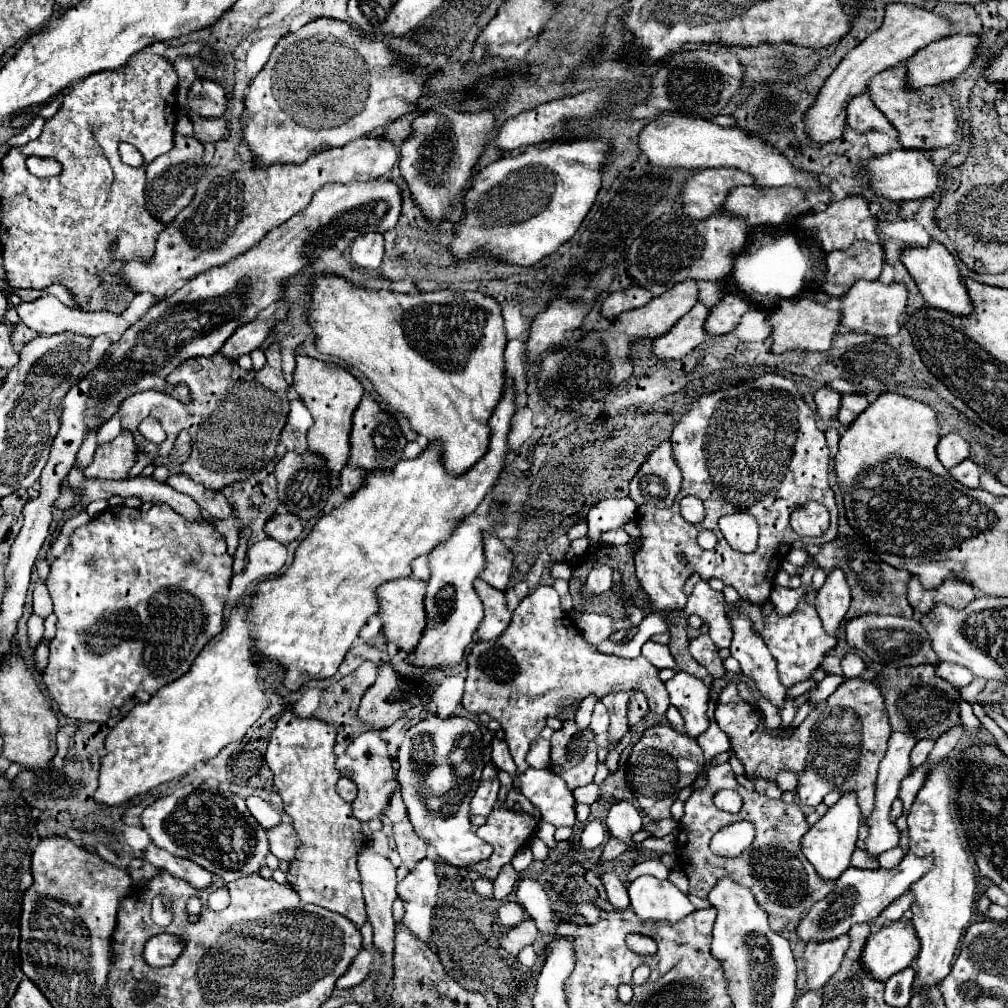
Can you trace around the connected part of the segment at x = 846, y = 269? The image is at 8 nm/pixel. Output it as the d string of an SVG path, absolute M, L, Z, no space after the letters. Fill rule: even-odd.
M854 243L846 251L834 251L826 257L826 277L820 291L830 297L840 297L858 279L876 281L884 265L884 251L880 243Z

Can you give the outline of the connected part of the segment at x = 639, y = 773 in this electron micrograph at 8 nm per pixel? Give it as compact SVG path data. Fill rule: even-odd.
M656 725L648 729L632 749L628 761L628 783L630 789L634 791L638 807L652 821L670 817L670 807L676 801L678 791L696 779L702 765L704 765L704 755L694 739L674 731L668 725Z

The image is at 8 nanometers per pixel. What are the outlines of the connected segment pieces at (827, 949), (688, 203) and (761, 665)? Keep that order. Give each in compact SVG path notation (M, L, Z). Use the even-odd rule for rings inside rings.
M842 935L826 943L806 945L802 973L806 975L808 991L820 991L826 985L826 981L838 971L848 943L850 943L848 935Z
M702 169L682 185L682 209L692 219L706 219L716 213L728 191L740 185L752 185L752 175L738 169Z
M732 611L730 619L734 629L734 641L730 647L732 657L742 665L742 673L756 683L762 697L766 697L780 713L784 709L786 687L782 687L778 679L774 657L760 635L752 629L752 623L746 619L746 615Z

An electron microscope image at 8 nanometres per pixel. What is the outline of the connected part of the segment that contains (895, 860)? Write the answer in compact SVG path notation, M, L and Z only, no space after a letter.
M896 847L896 849L890 849L890 851L882 853L882 857L878 857L878 861L880 861L880 865L884 869L892 869L892 867L896 867L902 861L902 857L904 857L902 847Z

